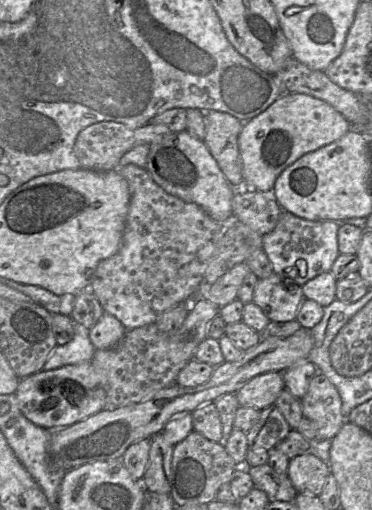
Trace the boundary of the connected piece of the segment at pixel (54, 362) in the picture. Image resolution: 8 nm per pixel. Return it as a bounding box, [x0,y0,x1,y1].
[42,322,95,371]

